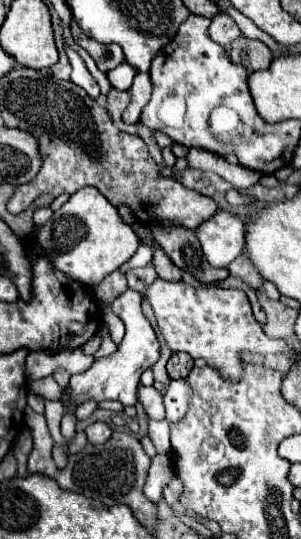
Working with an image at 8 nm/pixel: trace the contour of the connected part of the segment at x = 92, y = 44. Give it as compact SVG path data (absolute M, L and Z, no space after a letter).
M76 22L70 24L70 30L72 30L72 38L76 40L76 44L82 46L96 60L96 64L102 72L110 72L112 68L116 68L118 64L124 62L124 52L118 44L102 44L98 40L86 36Z

